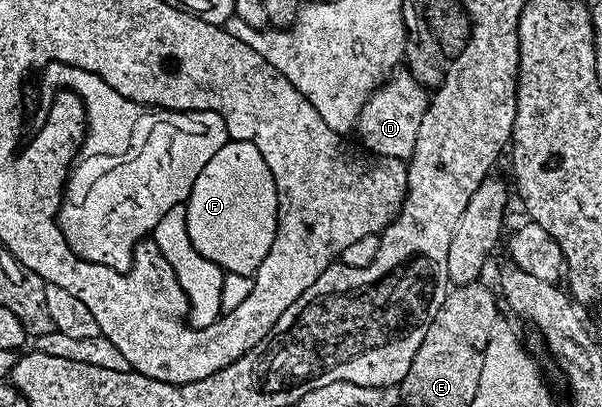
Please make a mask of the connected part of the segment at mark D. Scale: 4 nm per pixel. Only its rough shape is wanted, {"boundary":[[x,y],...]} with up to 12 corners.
{"boundary":[[394,73],[359,112],[378,158],[412,158],[430,91]]}

